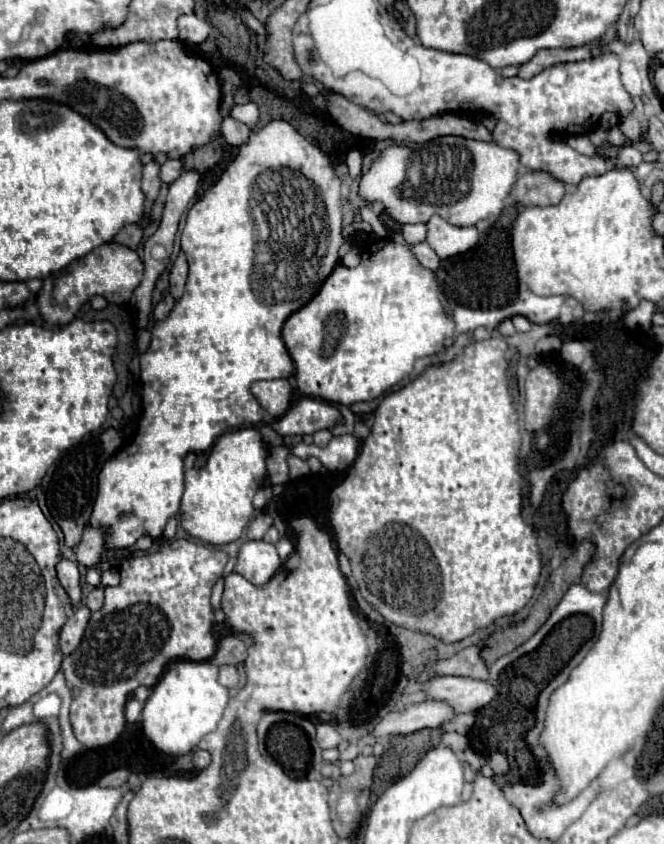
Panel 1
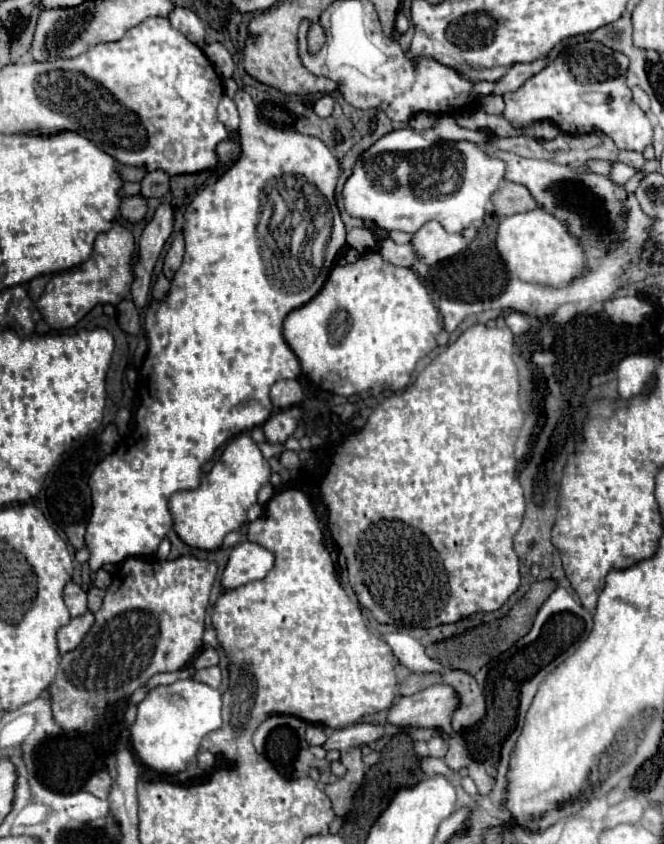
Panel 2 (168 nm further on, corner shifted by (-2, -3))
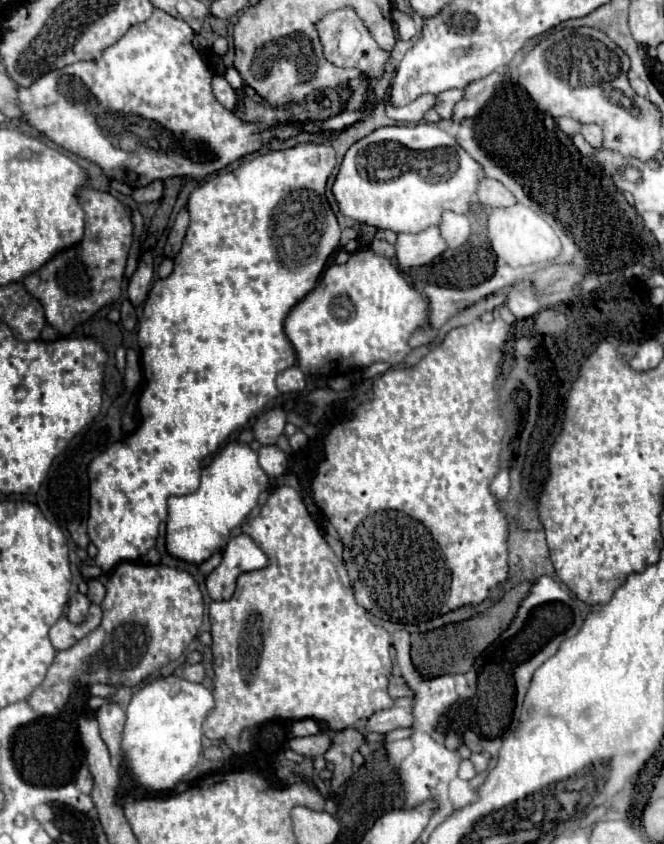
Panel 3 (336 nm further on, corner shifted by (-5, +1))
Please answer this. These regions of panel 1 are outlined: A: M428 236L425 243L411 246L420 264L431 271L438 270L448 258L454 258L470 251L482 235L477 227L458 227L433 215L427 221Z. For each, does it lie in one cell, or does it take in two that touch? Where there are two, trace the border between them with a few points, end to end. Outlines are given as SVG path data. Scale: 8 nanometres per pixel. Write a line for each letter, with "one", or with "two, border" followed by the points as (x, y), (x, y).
A: two, border (425, 243), (437, 254), (442, 262)

